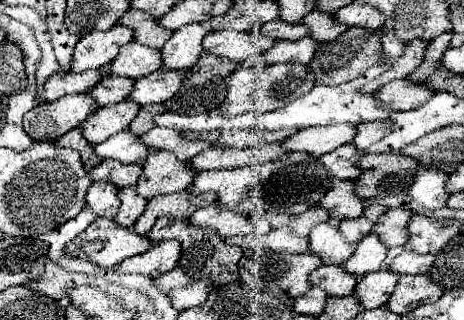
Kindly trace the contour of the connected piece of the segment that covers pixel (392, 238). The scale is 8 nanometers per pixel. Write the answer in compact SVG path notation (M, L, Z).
M404 208L388 210L384 216L378 218L372 232L384 238L384 244L388 244L388 248L402 246L408 240L408 220L410 218L412 218L412 210L404 210Z

